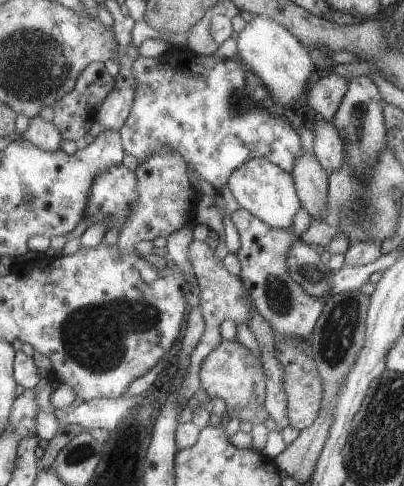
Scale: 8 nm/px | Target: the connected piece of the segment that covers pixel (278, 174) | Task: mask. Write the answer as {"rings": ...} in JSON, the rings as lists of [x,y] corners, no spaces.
{"rings":[[[264,157],[249,160],[234,170],[228,185],[242,208],[275,229],[290,229],[294,216],[302,207],[293,176]]]}

